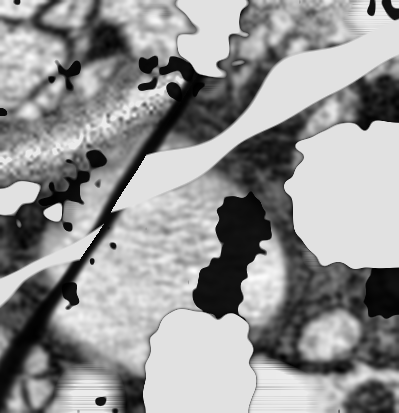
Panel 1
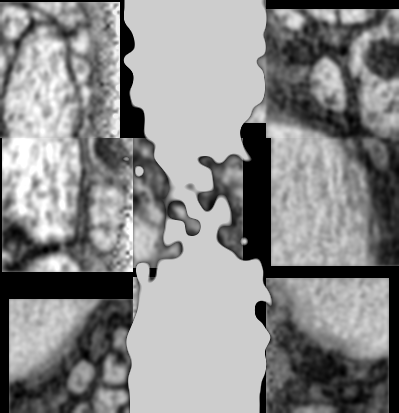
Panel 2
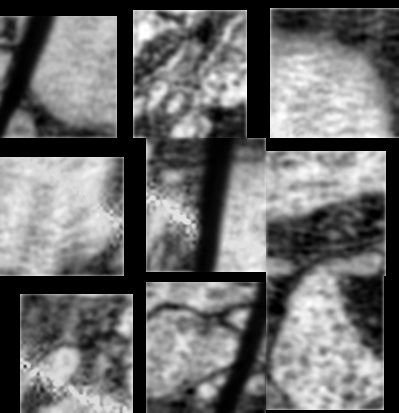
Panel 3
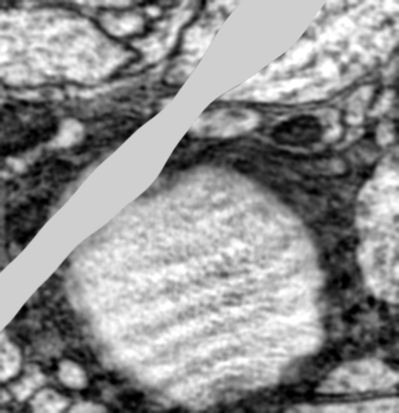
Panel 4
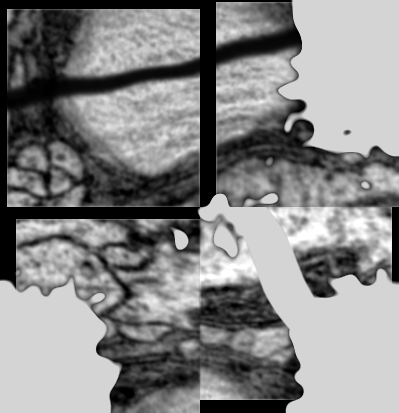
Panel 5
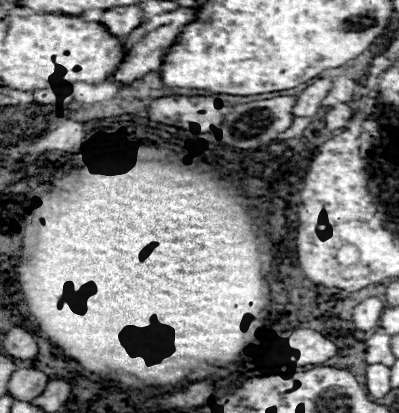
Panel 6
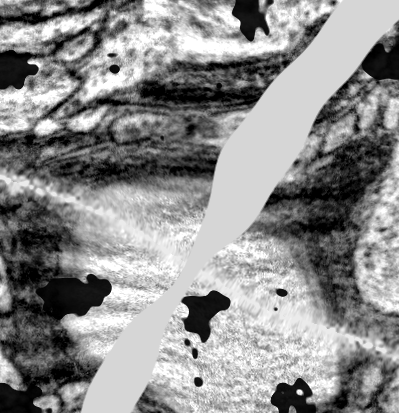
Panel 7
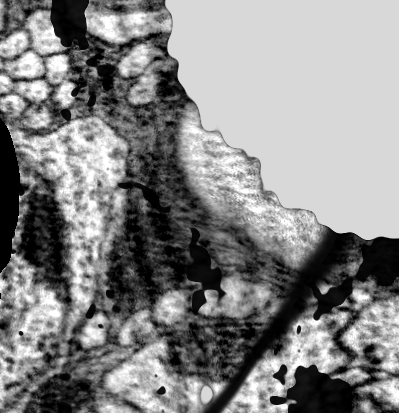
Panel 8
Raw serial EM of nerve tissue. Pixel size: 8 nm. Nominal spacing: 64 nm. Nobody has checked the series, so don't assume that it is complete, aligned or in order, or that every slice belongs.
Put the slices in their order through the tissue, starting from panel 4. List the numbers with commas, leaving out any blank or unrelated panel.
4, 6, 2, 1, 3, 7, 5, 8

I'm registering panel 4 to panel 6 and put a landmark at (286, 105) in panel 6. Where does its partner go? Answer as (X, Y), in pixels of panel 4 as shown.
(326, 117)

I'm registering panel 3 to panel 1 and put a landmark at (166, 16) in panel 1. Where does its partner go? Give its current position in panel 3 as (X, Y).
(268, 200)

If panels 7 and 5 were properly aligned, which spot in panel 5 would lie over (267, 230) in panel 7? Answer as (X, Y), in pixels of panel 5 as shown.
(263, 14)

